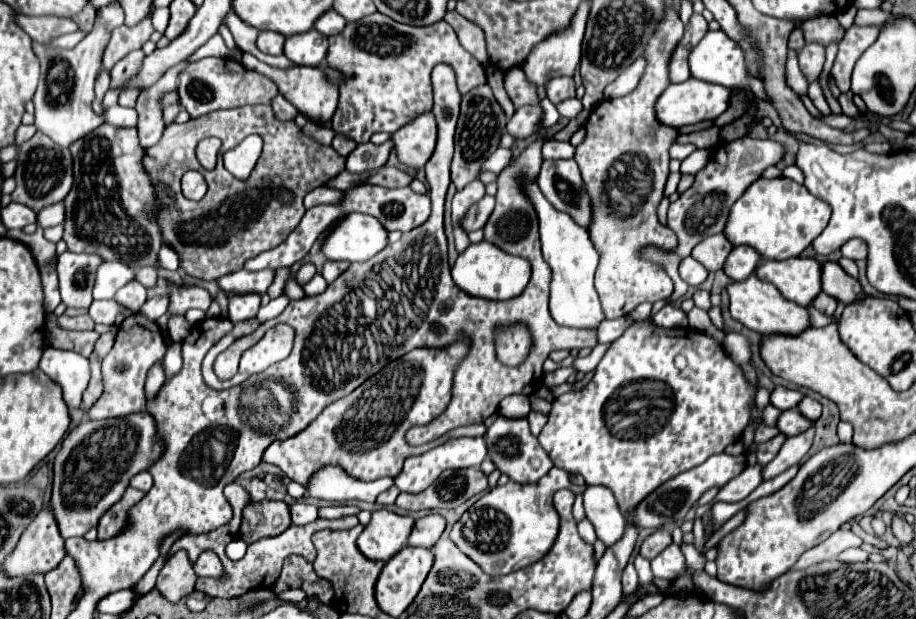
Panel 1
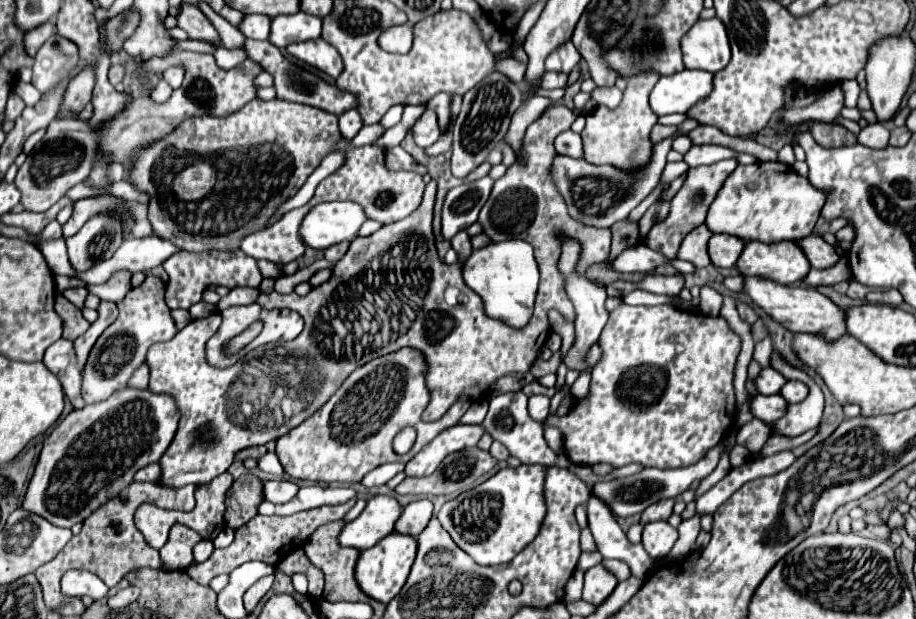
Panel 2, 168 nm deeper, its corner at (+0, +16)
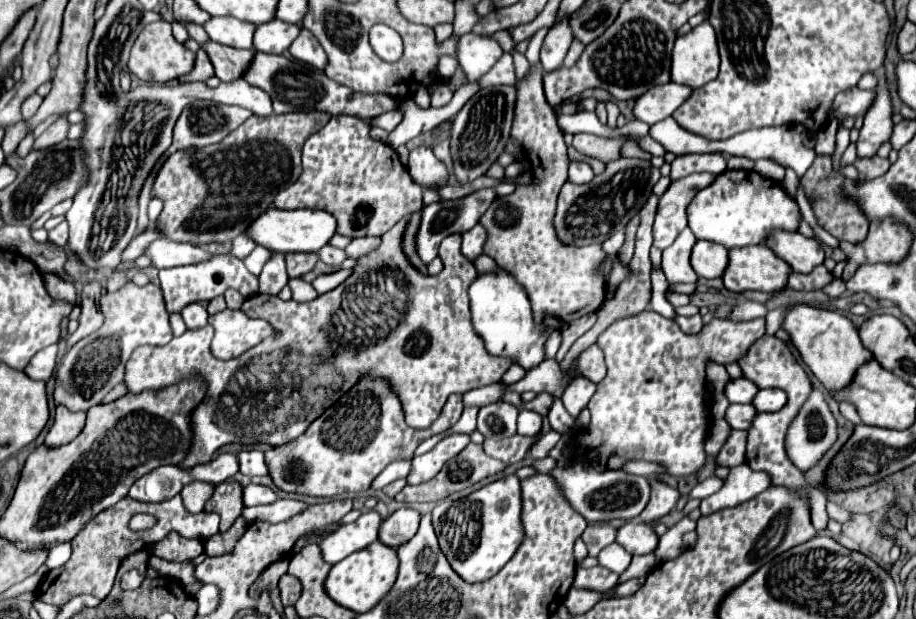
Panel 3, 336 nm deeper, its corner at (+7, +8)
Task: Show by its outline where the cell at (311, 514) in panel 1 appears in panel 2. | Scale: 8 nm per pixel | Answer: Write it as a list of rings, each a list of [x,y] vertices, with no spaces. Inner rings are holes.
[[[265,480],[263,482],[263,498],[273,504],[289,502],[297,494],[299,486],[289,480]]]

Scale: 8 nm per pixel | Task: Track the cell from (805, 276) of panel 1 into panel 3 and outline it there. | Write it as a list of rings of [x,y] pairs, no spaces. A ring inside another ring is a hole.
[[[760,244],[752,248],[732,248],[722,280],[730,292],[758,290],[772,294],[786,288],[790,274],[792,266],[768,246]]]

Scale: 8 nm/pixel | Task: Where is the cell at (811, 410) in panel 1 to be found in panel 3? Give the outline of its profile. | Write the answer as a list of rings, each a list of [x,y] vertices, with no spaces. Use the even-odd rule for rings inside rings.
[[[766,388],[766,390],[760,390],[756,394],[756,400],[752,404],[756,406],[758,412],[776,412],[776,410],[784,408],[786,400],[788,400],[786,392],[774,390],[774,388]]]

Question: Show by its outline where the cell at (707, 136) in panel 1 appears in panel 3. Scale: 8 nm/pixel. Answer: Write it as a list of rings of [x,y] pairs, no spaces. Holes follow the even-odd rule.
[[[628,140],[628,142],[626,142],[626,146],[622,148],[622,157],[634,157],[650,160],[650,158],[652,158],[652,154],[650,154],[650,152],[646,152],[646,150],[642,150],[642,148],[638,146],[638,140]]]

